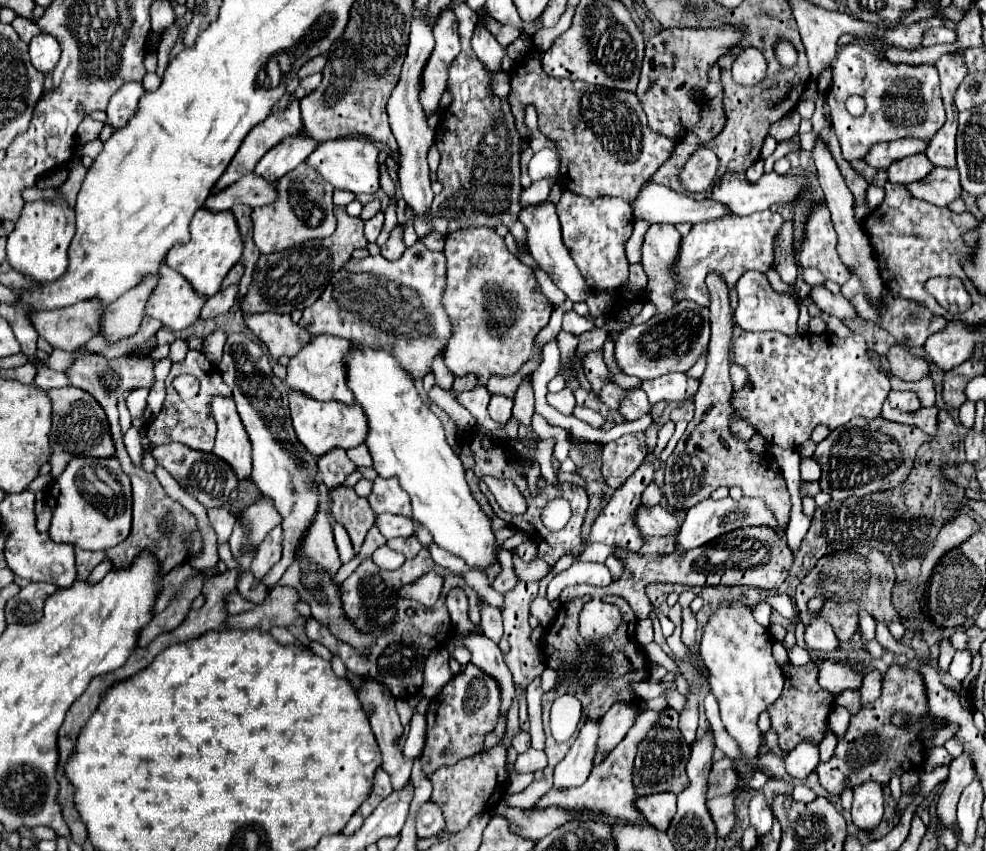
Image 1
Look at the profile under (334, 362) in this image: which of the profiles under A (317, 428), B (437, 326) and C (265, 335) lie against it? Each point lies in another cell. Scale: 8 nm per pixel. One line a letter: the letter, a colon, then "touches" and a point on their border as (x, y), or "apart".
A: touches (319, 400)
B: touches (334, 336)
C: touches (301, 348)

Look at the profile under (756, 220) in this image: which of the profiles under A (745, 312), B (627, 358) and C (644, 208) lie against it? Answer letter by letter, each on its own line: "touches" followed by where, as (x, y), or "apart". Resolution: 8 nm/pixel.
A: touches (740, 276)
B: touches (695, 301)
C: touches (712, 220)

